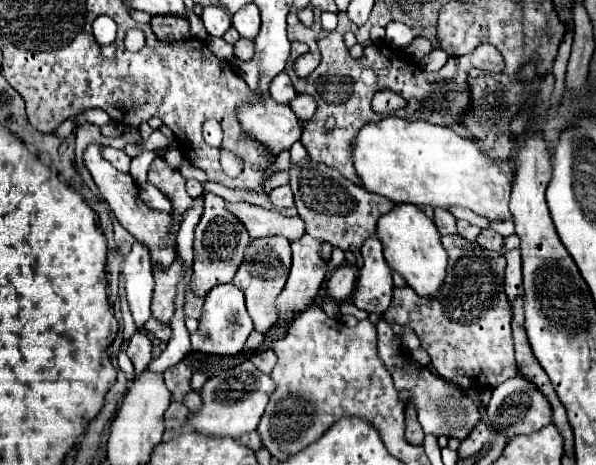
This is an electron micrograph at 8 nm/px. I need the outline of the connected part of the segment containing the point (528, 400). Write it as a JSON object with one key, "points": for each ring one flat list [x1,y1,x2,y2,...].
{"points":[[516,375,514,379,508,379,504,383,500,383,494,393,492,399,486,407,486,415,490,425,494,425,494,429,506,437,514,437,514,435,530,435,546,425,552,423,552,407,546,401,546,397,524,377]]}

